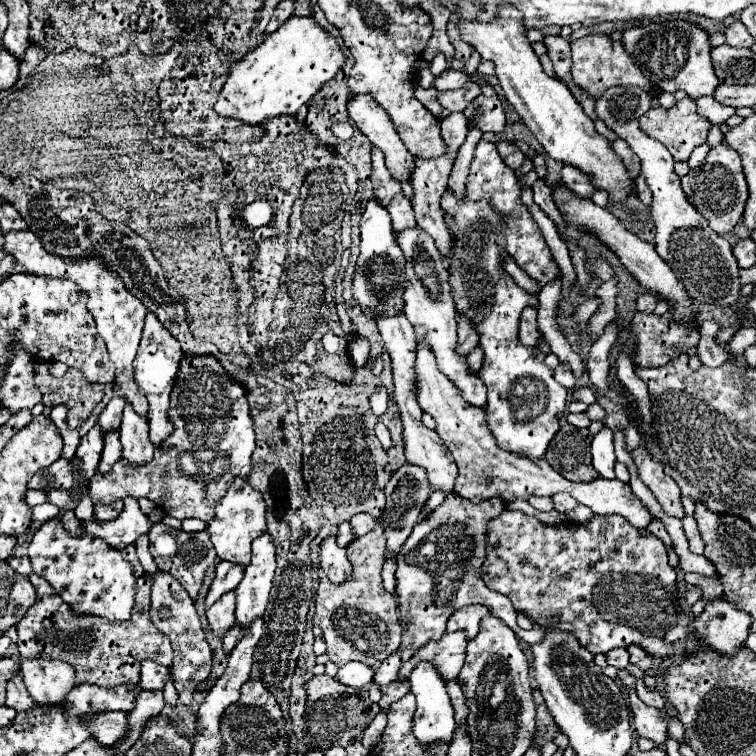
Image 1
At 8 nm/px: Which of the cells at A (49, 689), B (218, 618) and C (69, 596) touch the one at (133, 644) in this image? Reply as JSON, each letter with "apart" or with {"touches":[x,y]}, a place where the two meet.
{"A":{"touches":[57,659]},"B":"apart","C":{"touches":[93,614]}}

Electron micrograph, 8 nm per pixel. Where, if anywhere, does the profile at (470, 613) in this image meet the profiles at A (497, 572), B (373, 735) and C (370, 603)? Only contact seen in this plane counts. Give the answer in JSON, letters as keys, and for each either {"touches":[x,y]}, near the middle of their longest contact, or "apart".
{"A":"apart","B":"apart","C":"apart"}

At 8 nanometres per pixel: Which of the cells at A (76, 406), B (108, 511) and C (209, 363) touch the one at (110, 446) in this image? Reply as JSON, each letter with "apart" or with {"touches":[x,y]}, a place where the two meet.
{"A":"apart","B":"apart","C":{"touches":[111,468]}}

